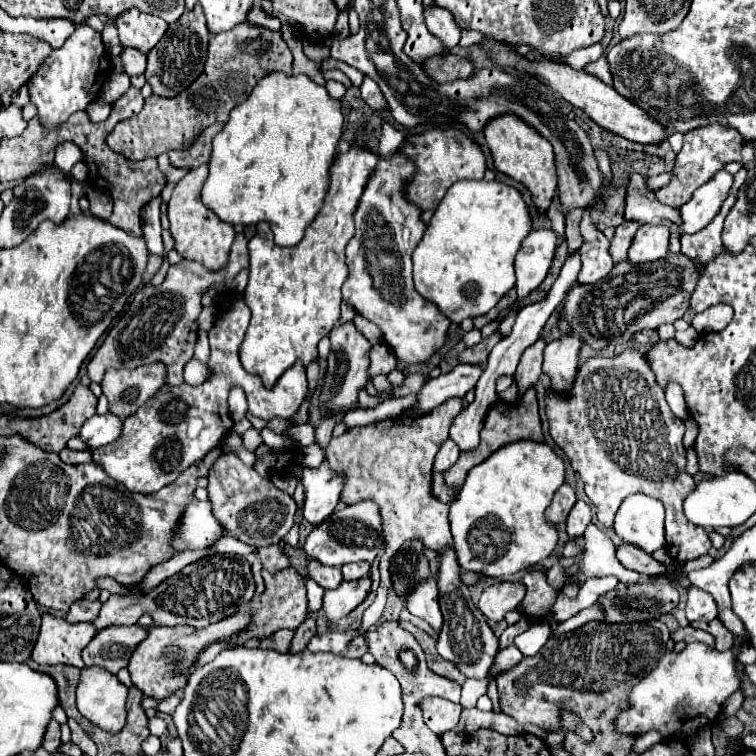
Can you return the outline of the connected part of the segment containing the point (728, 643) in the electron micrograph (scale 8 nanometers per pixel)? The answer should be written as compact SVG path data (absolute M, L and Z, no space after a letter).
M715 618L711 622L693 622L691 626L713 634L713 638L715 638L715 650L719 650L719 652L725 652L725 650L729 650L733 646L733 634L721 624L719 618Z

